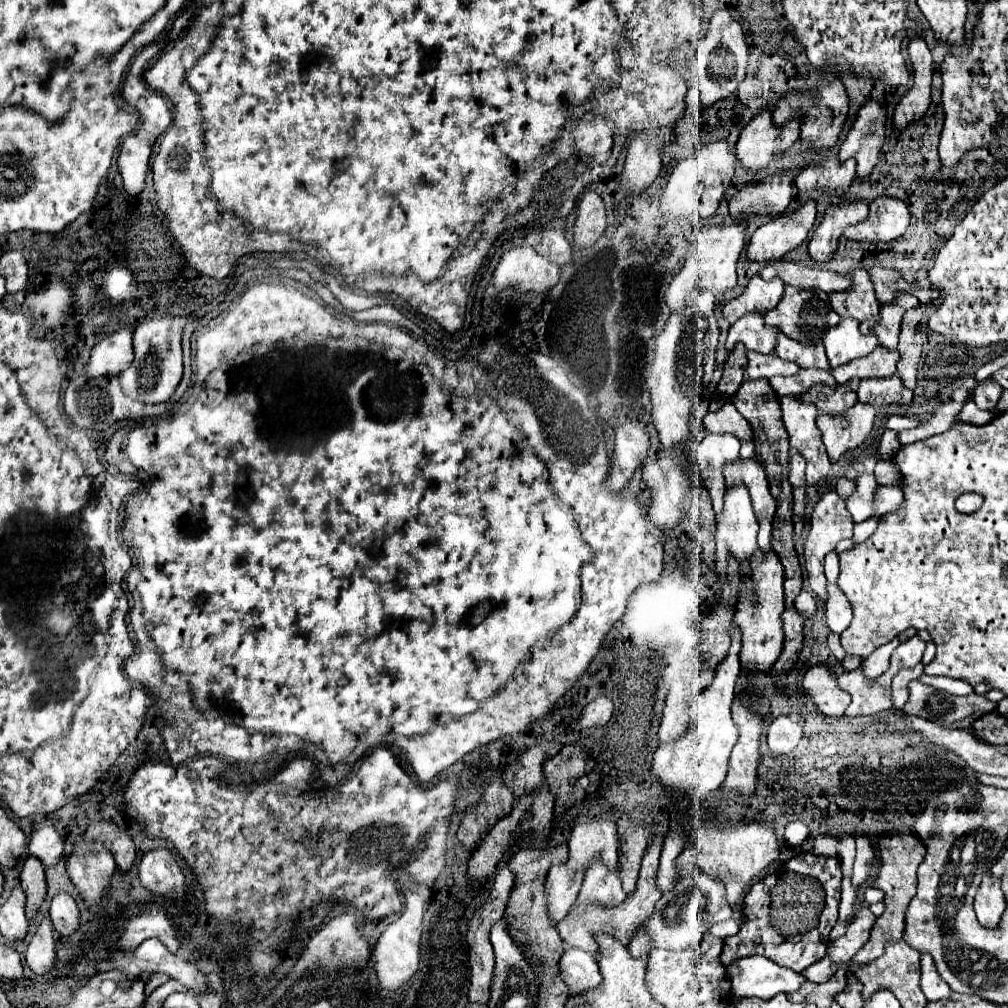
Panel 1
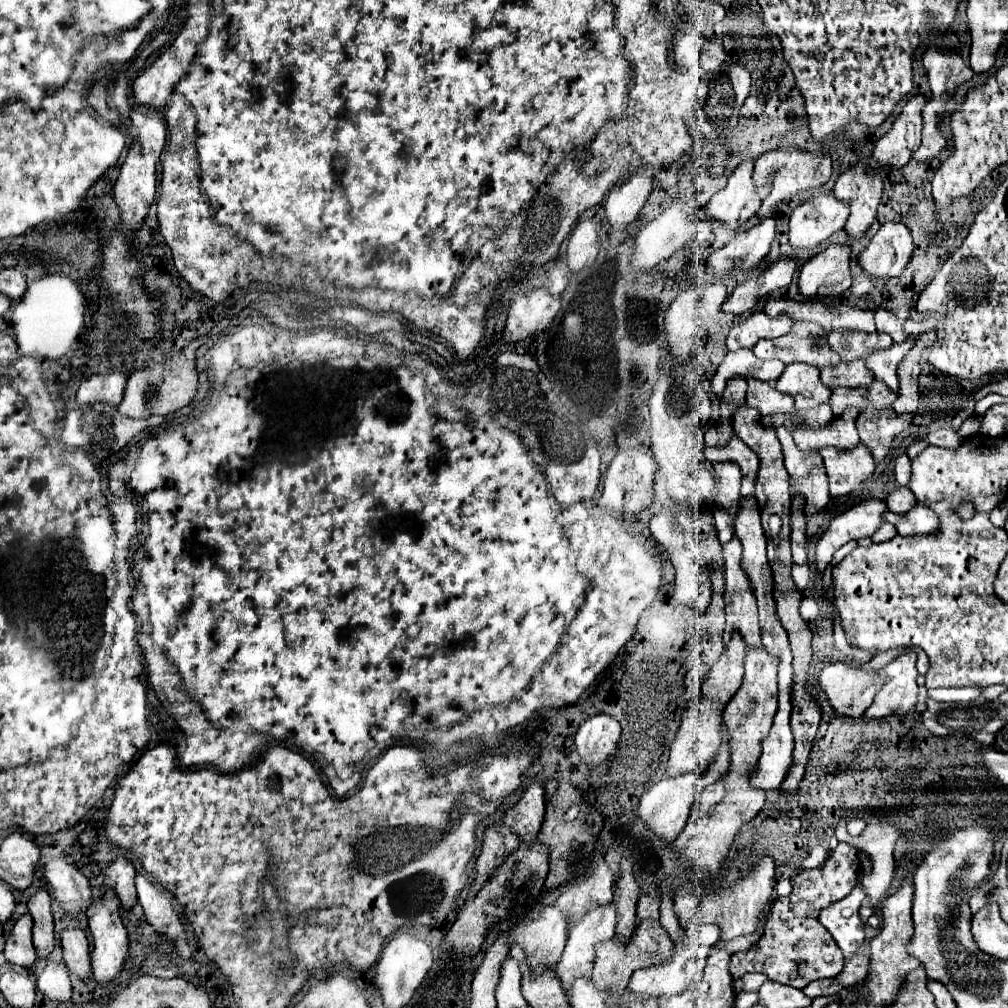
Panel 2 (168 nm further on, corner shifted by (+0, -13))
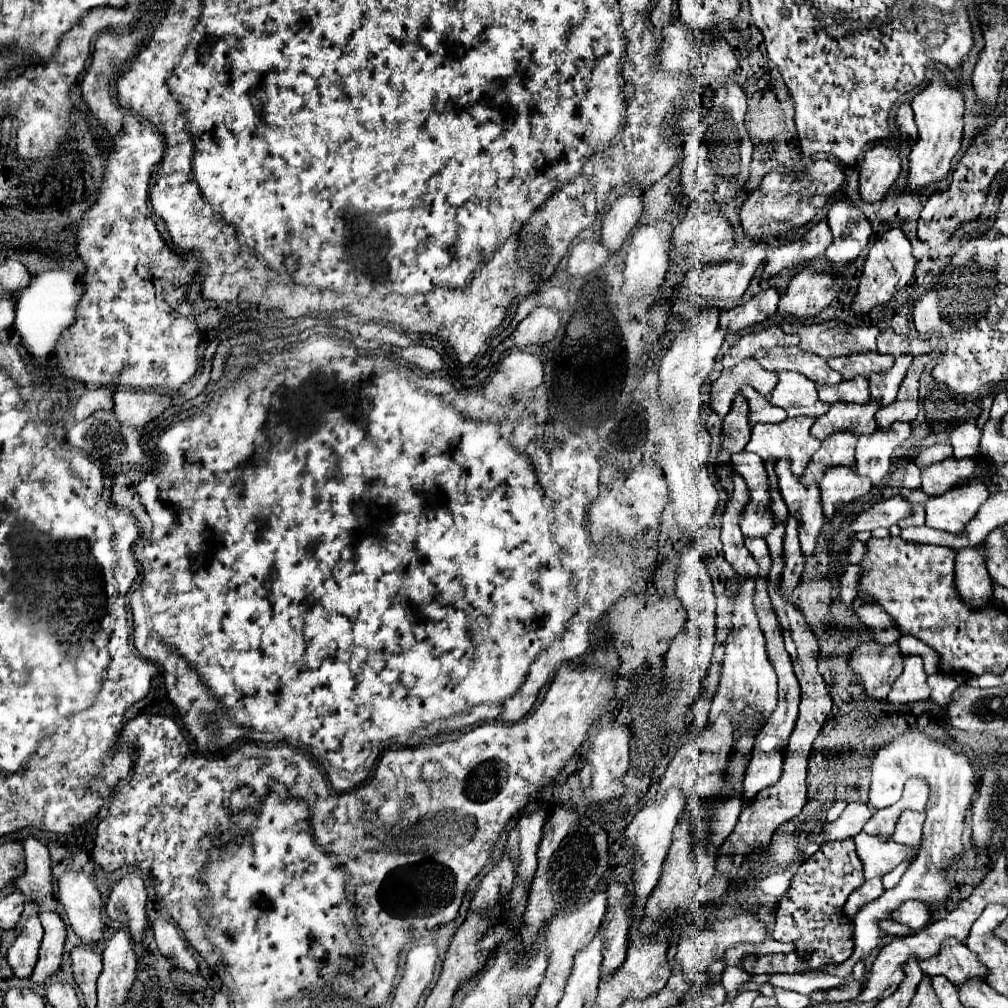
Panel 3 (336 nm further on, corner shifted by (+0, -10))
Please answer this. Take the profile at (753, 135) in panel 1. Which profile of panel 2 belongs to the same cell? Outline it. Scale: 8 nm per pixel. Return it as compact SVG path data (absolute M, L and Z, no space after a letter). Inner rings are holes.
M743 162L727 178L727 186L719 190L707 204L707 218L721 222L725 228L739 230L743 222L757 214L761 200L767 196L765 188L753 184L753 162Z

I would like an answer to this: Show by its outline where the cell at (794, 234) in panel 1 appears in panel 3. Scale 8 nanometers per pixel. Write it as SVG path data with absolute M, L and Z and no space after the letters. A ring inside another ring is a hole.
M769 287L765 291L759 291L745 303L739 303L731 309L723 309L719 313L719 325L727 327L727 331L731 333L753 327L769 319L777 311L777 303L779 303L779 289Z

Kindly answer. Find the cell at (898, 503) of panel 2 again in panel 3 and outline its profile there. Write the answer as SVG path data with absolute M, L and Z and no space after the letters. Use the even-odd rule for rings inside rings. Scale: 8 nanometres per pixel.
M971 479L965 485L951 489L943 497L929 497L921 491L909 491L905 501L922 503L926 510L925 524L934 529L945 529L949 533L963 531L965 523L975 515L977 507L989 497L987 485Z

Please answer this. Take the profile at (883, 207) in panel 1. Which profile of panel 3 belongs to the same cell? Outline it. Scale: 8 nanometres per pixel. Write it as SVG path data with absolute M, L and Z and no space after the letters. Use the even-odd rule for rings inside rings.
M889 229L889 231L881 233L865 257L859 291L853 301L857 315L865 315L873 305L889 301L893 297L893 293L897 293L901 287L907 285L907 281L913 275L913 269L915 269L915 259L911 255L911 243L905 237L905 233L901 229Z

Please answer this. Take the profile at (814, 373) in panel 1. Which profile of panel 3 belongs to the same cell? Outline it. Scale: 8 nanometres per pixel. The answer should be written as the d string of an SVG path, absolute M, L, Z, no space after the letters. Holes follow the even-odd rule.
M799 415L799 417L789 417L781 423L757 423L751 429L751 441L747 443L745 451L757 453L761 459L791 459L791 469L795 475L803 475L803 469L807 465L807 461L811 459L811 455L819 449L821 441L811 437L811 427L815 423L817 417L811 415Z

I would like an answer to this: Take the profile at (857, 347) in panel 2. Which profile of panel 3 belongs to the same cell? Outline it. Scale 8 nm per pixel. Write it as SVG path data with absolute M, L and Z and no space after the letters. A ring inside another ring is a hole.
M867 351L867 353L853 353L847 357L829 357L827 363L831 369L839 371L843 379L851 379L855 375L869 377L875 371L885 371L893 365L893 355L883 355L879 351Z

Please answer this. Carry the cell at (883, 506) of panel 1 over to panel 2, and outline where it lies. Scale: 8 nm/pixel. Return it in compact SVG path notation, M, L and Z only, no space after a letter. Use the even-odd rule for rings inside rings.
M915 506L913 510L903 514L903 522L897 524L897 532L901 536L909 536L909 534L933 534L935 530L939 530L939 518L935 516L935 512L931 512L931 508L923 508L923 506Z

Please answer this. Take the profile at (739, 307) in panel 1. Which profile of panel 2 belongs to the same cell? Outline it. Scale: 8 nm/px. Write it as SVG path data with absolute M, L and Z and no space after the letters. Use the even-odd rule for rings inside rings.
M755 312L747 320L735 324L727 336L727 350L739 350L739 348L753 348L757 340L775 340L791 330L791 320L787 316L781 318L769 318L765 312Z

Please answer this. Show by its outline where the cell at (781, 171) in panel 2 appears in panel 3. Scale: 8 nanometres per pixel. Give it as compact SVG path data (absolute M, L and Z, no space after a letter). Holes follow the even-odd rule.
M831 163L831 171L825 169L823 173L809 175L809 179L805 183L803 183L803 179L789 181L787 177L783 181L779 181L777 175L779 175L779 171L771 171L769 175L765 175L761 185L747 197L747 201L741 207L741 213L739 213L741 227L753 239L765 239L771 235L775 235L775 237L789 235L793 229L809 223L813 219L813 215L817 213L817 209L821 209L827 201L827 199L813 199L813 197L815 195L831 197L833 193L837 193L841 189L843 179L845 179L845 175L841 175L841 171L837 169L835 163Z

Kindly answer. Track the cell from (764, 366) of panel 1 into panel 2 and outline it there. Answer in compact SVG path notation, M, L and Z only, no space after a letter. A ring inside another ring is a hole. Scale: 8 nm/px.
M755 378L747 380L747 406L757 408L763 416L793 412L791 396L777 392L769 382L761 382Z

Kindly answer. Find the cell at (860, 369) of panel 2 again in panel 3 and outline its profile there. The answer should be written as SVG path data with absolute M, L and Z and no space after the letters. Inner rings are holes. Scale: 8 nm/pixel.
M865 377L843 379L839 385L819 385L819 399L827 403L867 403L869 395L869 381Z

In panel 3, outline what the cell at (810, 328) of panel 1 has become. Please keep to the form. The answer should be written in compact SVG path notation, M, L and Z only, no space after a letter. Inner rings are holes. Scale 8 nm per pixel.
M801 347L757 349L755 359L769 371L799 371L815 383L835 385L843 379L841 373L833 371L823 357L811 351L803 351Z

